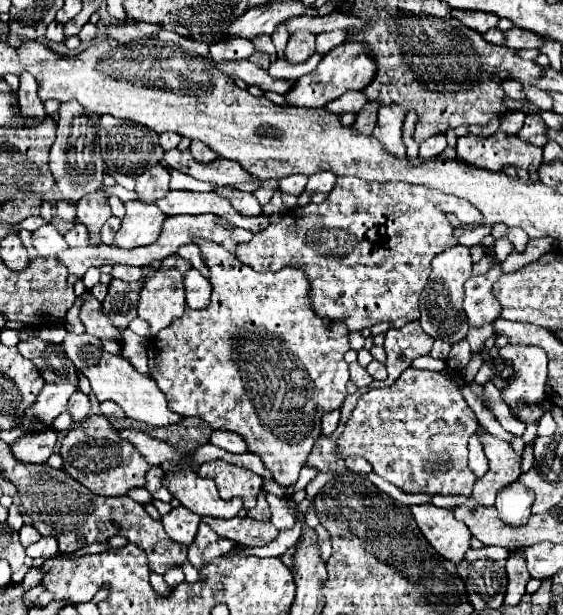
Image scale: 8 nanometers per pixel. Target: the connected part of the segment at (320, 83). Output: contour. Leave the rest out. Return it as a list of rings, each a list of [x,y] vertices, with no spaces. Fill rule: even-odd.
[[[343,43],[335,49],[331,49],[327,55],[323,55],[321,63],[315,71],[303,75],[295,81],[295,85],[285,93],[287,105],[295,107],[307,107],[307,109],[321,109],[329,101],[339,99],[349,89],[365,89],[371,79],[375,77],[375,63],[369,59],[369,51],[363,47],[363,43]]]

